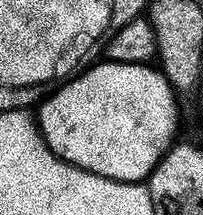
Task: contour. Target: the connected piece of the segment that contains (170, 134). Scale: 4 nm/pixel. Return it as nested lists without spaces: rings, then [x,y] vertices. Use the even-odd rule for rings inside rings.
[[[103,62],[61,82],[57,86],[61,87],[41,105],[34,118],[40,124],[48,148],[60,159],[95,175],[117,179],[119,183],[138,183],[147,180],[177,138],[176,126],[180,123],[180,111],[176,108],[178,95],[163,70],[156,68],[155,71],[148,63]]]

